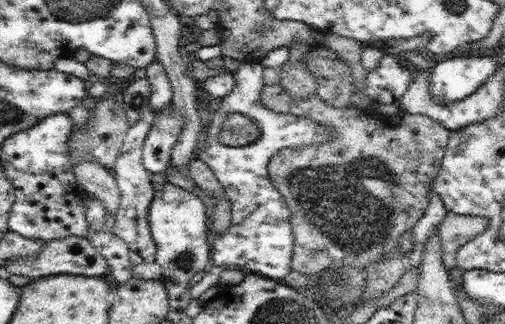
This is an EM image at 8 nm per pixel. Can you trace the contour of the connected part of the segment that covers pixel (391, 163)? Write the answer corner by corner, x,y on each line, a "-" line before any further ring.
280,83
277,84
264,84
261,93
261,102
263,106
268,109
274,110
278,113
293,114
293,116
307,118
317,122
317,126
325,126
329,133
332,134
330,140
326,142
320,142
319,144
313,144
309,146
291,145
286,146
281,151
275,153
268,162
268,176
270,181
275,185
275,188
283,195
285,202
290,210
290,224
292,227
292,233
294,236
294,249
292,252
292,264
291,269
297,272
308,275
309,277
317,274
321,274
324,270
329,270
333,267
339,269
343,266
353,266
357,269
364,270
369,264
379,261
381,256
391,256
394,252
400,248
400,240
404,232
409,232
417,224
417,221
423,216
426,208
429,204
430,185
433,179
437,176
439,169
442,168
442,158
444,157
448,140
451,137
451,133
448,129
445,129
439,122
427,118
427,116
411,115
408,112
400,110
395,115
383,115
377,111
373,114
361,114
355,108
335,108
321,97
314,93
311,96
307,96
304,99
293,98

